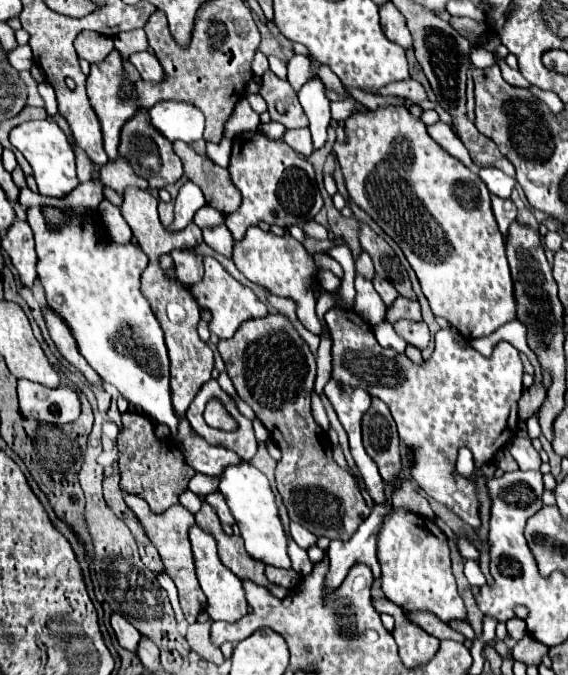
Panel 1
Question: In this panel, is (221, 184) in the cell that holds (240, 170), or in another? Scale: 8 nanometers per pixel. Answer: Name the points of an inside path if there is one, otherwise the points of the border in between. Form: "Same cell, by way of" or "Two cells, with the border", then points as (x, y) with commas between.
Two cells, with the border (226, 217), (229, 214), (234, 214), (242, 204), (242, 194), (233, 184), (228, 167)

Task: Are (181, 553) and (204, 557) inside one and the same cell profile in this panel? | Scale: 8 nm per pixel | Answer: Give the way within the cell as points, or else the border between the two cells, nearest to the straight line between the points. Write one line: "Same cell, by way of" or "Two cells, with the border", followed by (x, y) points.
Two cells, with the border (196, 525), (188, 527), (188, 537), (192, 553), (194, 554), (195, 574), (206, 596), (206, 610)

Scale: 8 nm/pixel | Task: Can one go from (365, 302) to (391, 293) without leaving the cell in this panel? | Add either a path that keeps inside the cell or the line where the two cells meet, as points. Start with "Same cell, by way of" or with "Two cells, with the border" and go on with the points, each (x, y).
Two cells, with the border (371, 280), (373, 286), (375, 287), (375, 290), (379, 293), (381, 300), (383, 300), (383, 302), (387, 306)

